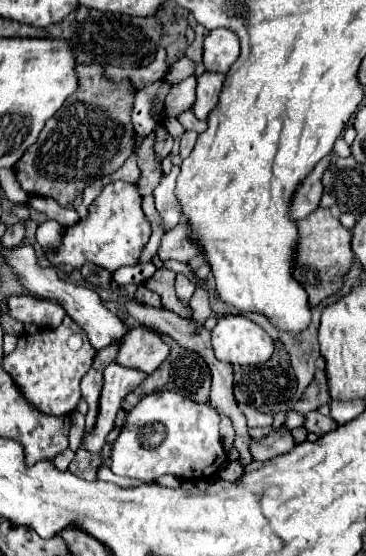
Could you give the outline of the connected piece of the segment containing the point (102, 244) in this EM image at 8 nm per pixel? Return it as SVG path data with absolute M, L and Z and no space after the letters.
M111 181L103 187L97 199L89 205L87 219L79 221L73 227L65 229L63 243L57 253L47 253L51 265L73 265L81 267L83 263L95 263L107 271L115 271L123 265L137 265L149 237L151 225L141 207L141 193L135 183L127 181Z

